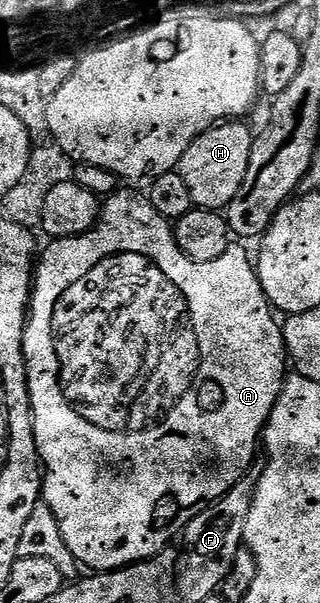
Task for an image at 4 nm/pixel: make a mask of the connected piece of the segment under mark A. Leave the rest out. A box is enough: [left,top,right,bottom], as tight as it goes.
[22,187,288,571]

